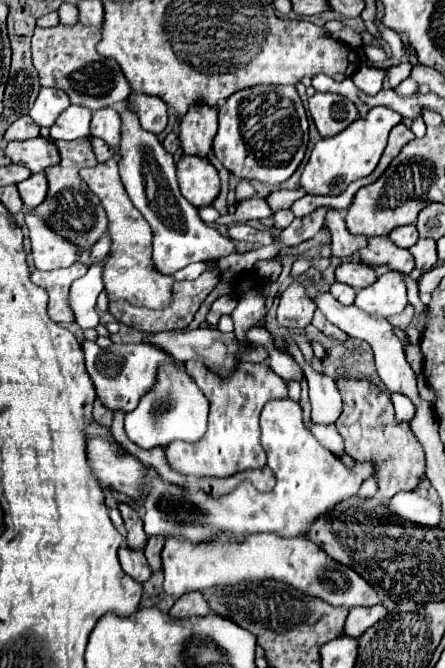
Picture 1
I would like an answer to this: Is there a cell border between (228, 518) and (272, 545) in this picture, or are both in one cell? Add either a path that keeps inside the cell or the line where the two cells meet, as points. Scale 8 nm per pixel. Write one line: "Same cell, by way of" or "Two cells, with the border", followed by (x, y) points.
Two cells, with the border (166, 537), (166, 535), (177, 533), (194, 543), (207, 541), (218, 533), (229, 533), (236, 536), (275, 533), (283, 538), (304, 537)

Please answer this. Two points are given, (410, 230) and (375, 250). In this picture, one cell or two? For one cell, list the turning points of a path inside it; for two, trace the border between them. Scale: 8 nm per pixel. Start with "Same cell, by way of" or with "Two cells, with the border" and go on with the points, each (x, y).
Two cells, with the border (388, 236), (397, 246), (399, 246), (399, 248), (409, 249)

